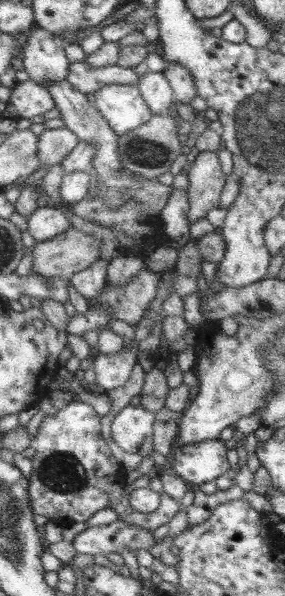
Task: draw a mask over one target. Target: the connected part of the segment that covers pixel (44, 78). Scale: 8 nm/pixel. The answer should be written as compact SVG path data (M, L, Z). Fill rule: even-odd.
M32 26L31 35L23 46L23 68L30 80L48 89L52 82L62 82L68 76L68 58L66 58L66 42L40 26Z

